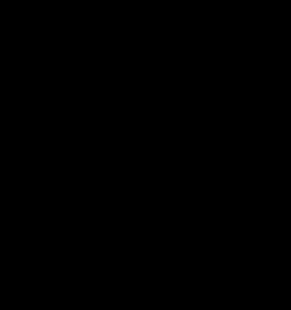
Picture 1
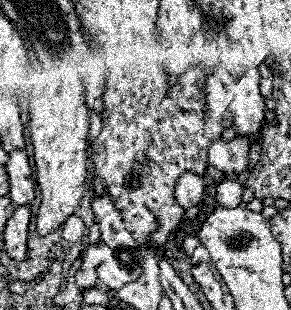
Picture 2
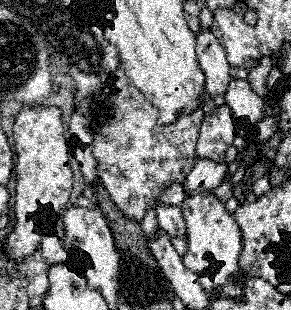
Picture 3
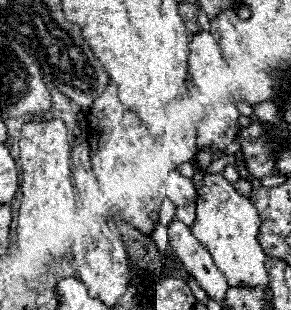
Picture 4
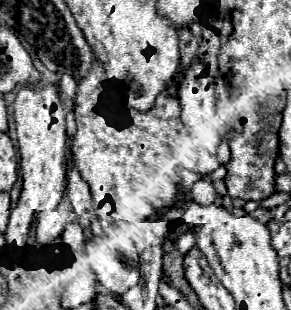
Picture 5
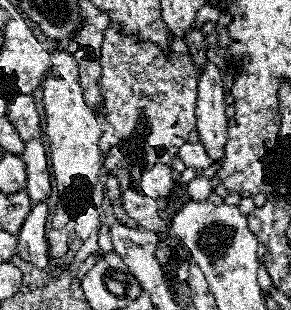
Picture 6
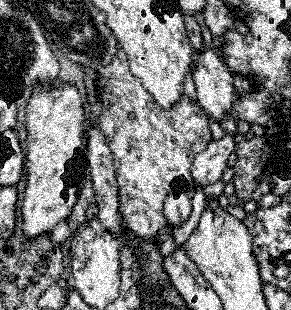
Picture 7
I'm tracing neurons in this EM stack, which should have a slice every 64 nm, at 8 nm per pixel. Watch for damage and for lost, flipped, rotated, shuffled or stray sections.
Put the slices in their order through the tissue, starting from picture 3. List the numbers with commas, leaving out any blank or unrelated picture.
3, 4, 7, 5, 2, 6

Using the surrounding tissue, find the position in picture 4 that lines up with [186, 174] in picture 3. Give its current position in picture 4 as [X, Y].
[193, 150]

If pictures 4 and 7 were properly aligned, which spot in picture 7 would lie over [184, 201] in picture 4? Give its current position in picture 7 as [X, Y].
[182, 225]

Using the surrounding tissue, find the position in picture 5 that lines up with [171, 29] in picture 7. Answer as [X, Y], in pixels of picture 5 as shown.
[159, 39]

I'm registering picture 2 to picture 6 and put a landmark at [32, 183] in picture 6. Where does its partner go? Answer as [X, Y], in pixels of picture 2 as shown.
[18, 190]

